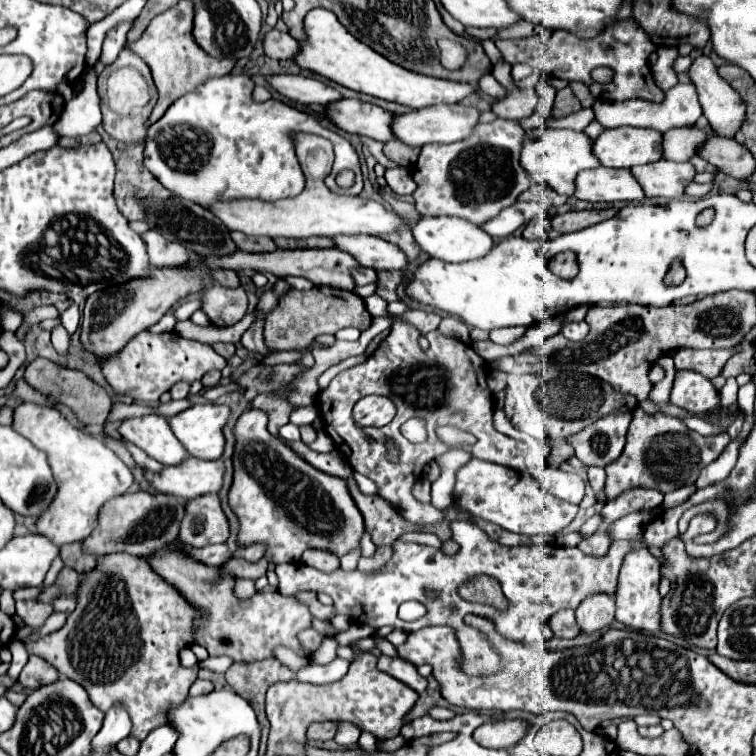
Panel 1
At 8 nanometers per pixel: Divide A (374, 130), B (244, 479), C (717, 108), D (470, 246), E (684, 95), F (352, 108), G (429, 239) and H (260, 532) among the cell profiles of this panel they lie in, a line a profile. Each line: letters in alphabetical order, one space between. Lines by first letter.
A F
B H
C
D G
E

